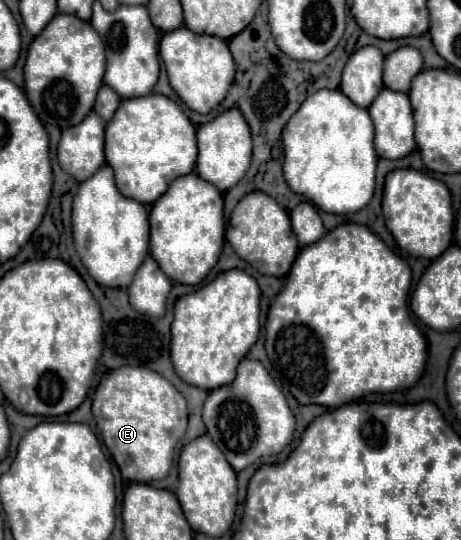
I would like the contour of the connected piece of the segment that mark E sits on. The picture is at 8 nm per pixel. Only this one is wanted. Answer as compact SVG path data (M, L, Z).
M142 366L110 370L94 392L92 414L124 480L152 482L168 476L174 446L186 434L188 410L184 396L166 378Z

